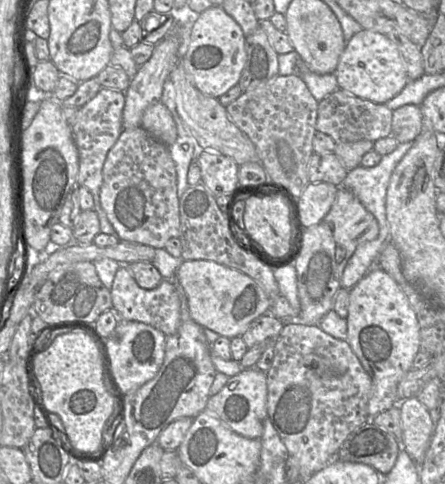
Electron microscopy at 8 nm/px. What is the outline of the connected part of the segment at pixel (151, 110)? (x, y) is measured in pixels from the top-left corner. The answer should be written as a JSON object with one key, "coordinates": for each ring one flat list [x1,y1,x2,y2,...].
{"coordinates":[[161,101,145,109,141,127,166,146,172,145,177,138,176,123,169,109]]}

